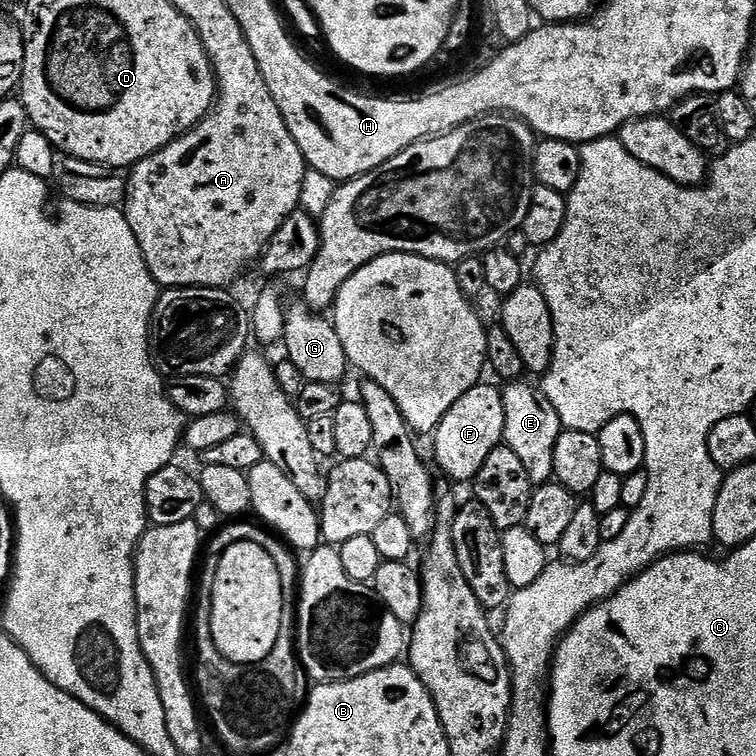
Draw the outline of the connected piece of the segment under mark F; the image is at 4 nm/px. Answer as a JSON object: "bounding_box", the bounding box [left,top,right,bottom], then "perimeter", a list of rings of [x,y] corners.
{"bounding_box":[431,382,506,482],"perimeter":[[[481,382],[466,390],[466,394],[462,394],[462,398],[458,398],[458,402],[454,402],[450,410],[446,410],[442,422],[431,437],[436,464],[452,480],[465,480],[465,482],[475,480],[490,450],[501,447],[506,422],[502,406],[504,393],[495,383],[492,384]]]}

